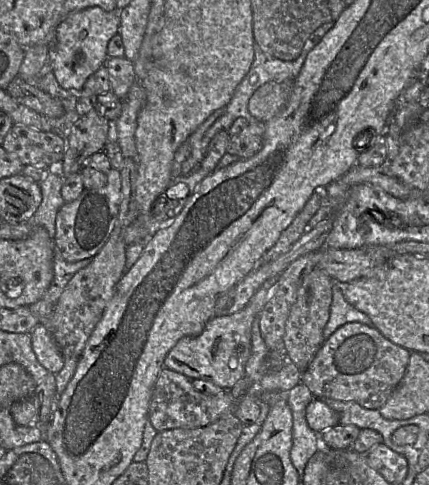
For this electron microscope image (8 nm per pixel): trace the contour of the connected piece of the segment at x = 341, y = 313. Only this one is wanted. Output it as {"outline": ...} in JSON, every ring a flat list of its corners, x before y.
{"outline":[[333,282,333,295,330,308,330,317,323,330,325,340,340,326,348,322,360,322,373,326,370,317,352,306,344,297,343,285]]}

